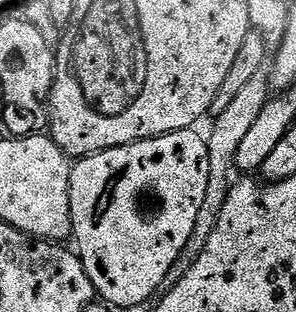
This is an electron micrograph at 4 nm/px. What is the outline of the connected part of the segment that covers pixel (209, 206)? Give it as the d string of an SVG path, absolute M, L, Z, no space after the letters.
M251 86L240 90L240 94L232 102L232 106L228 106L228 110L224 110L224 114L213 117L214 129L208 132L206 142L208 170L210 171L208 194L204 194L204 206L200 206L200 214L196 214L196 230L192 230L192 238L188 238L188 246L184 246L180 258L176 258L172 270L168 270L165 283L167 289L176 286L176 282L180 282L180 278L184 278L184 274L188 274L188 270L196 262L196 258L200 258L204 246L208 246L208 238L212 238L212 230L220 218L220 210L226 201L226 193L230 190L232 183L230 172L235 171L236 150L240 150L240 142L248 135L248 130L252 130L256 118L260 118L260 110L265 106L267 99L267 93L262 93L258 86Z

